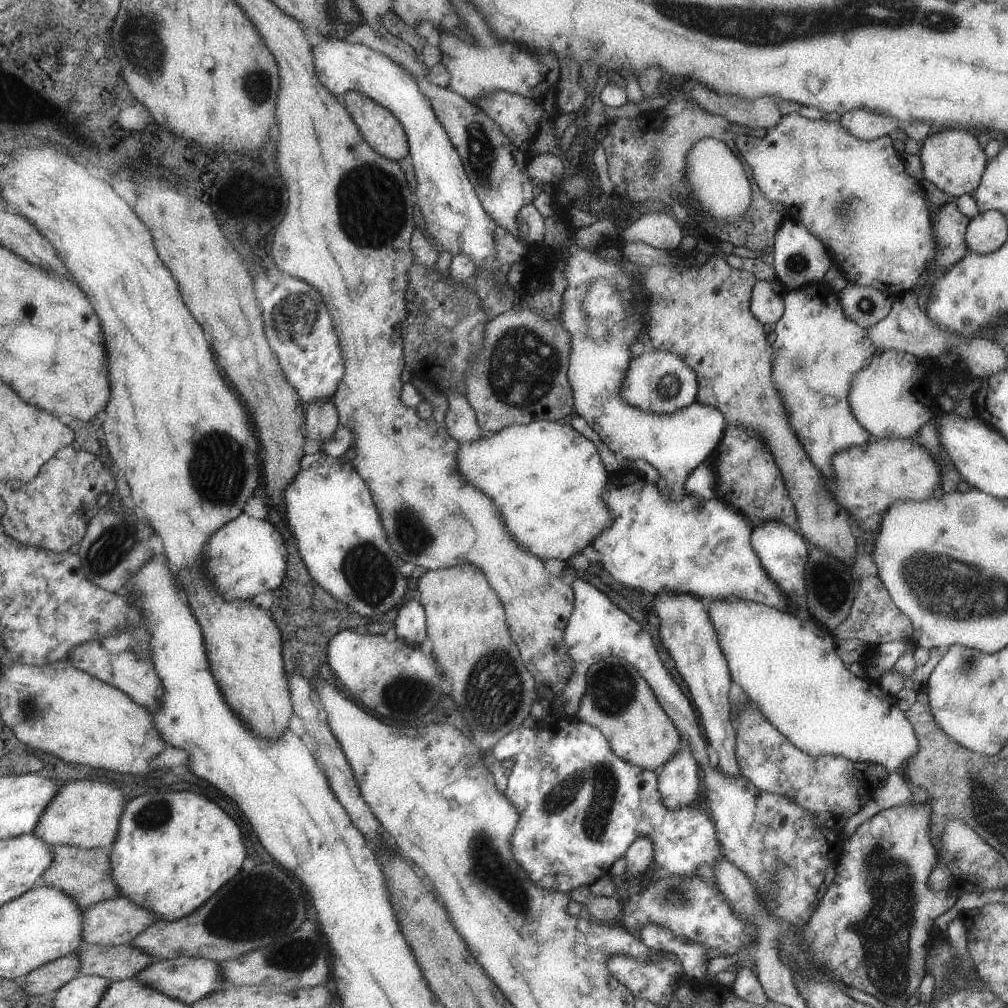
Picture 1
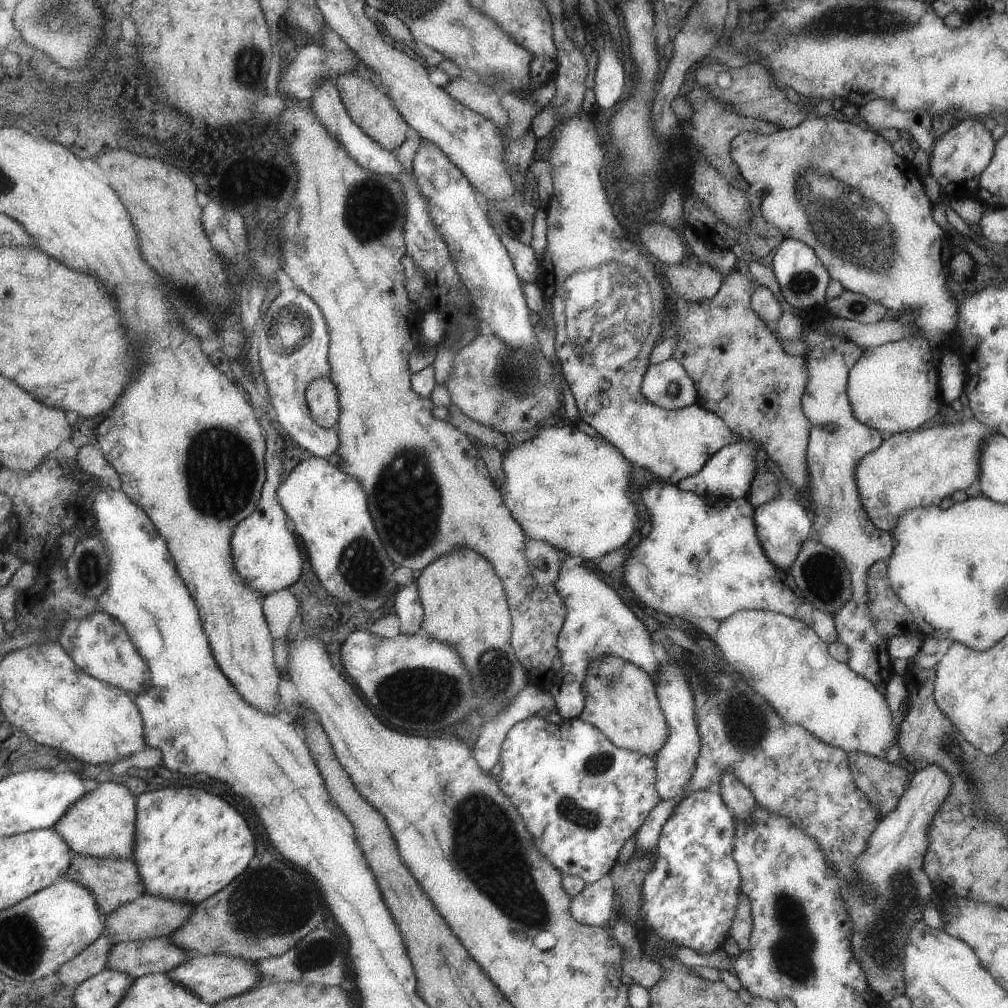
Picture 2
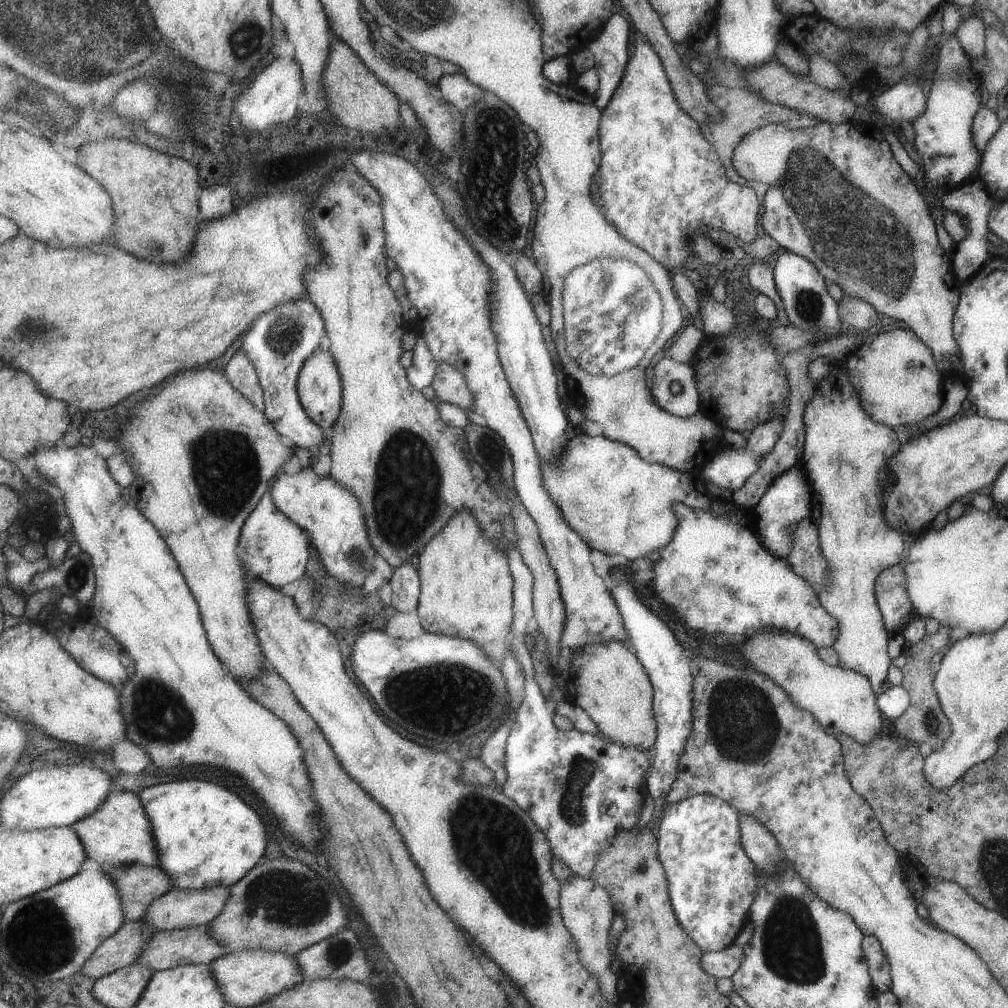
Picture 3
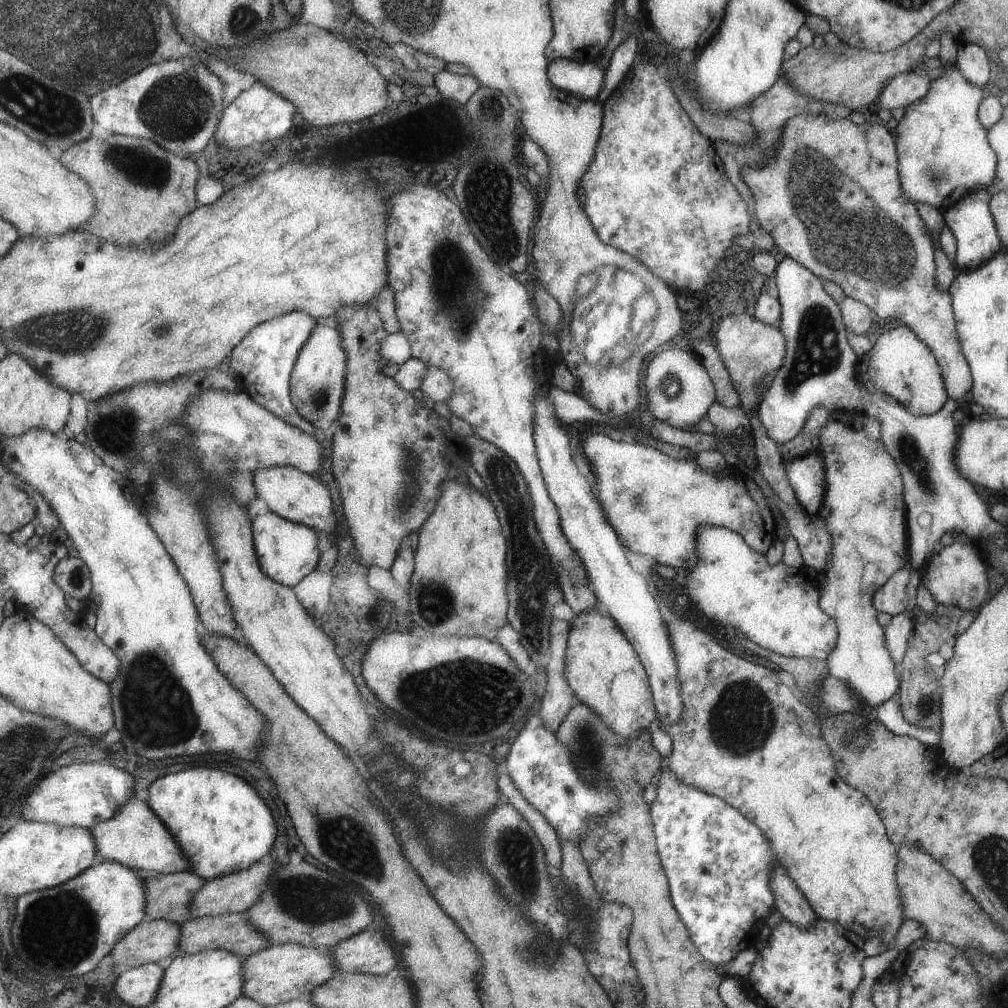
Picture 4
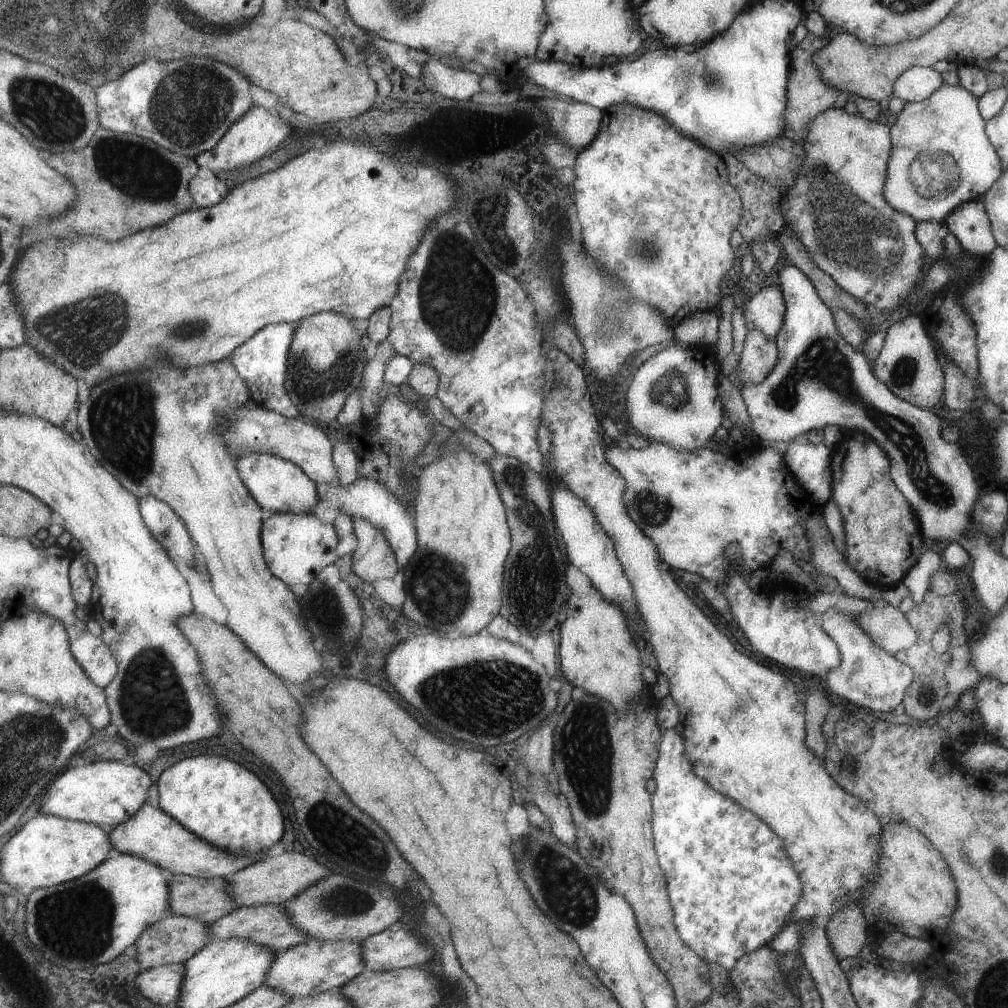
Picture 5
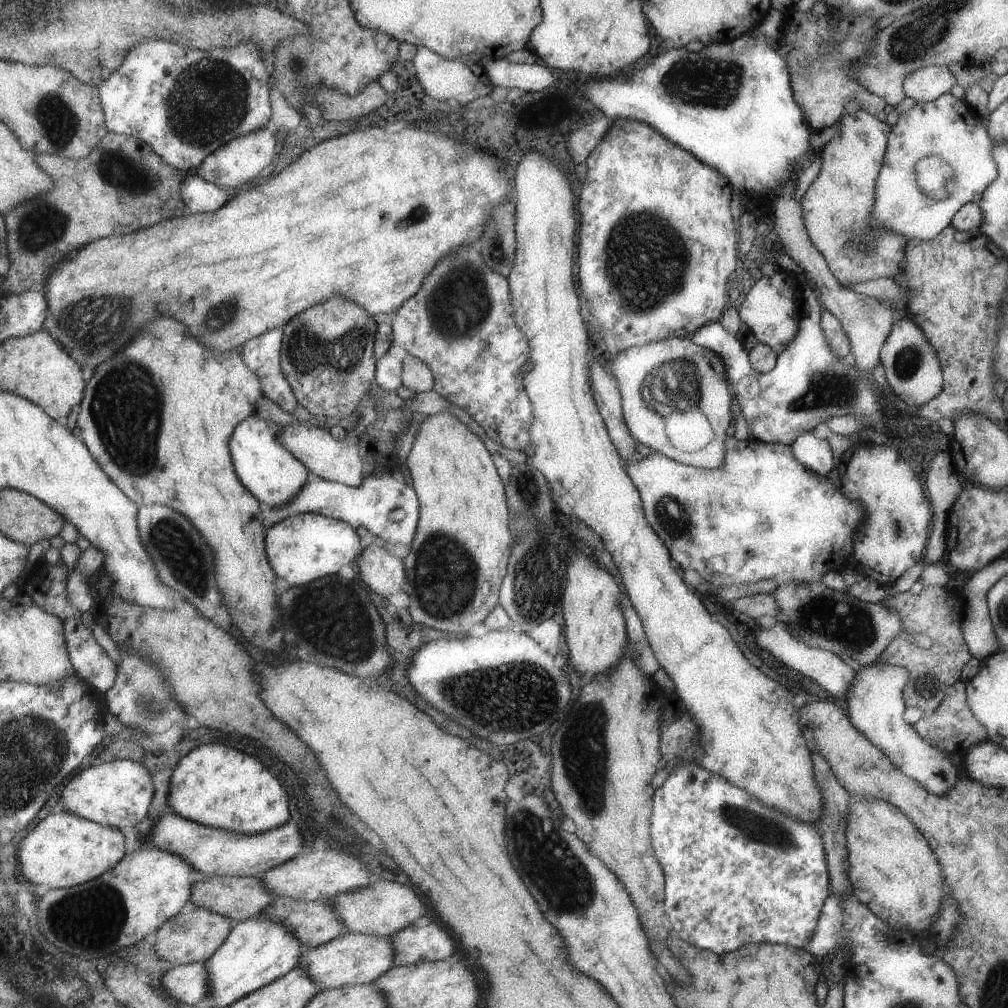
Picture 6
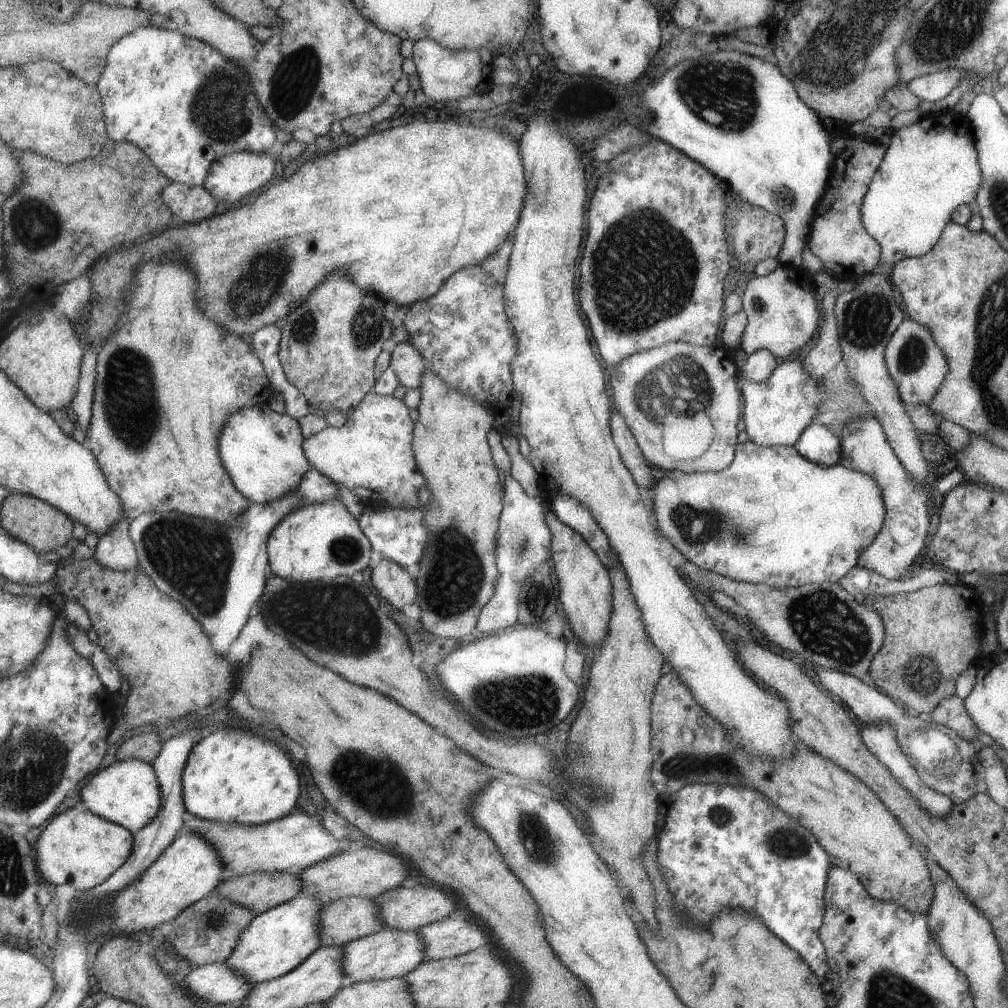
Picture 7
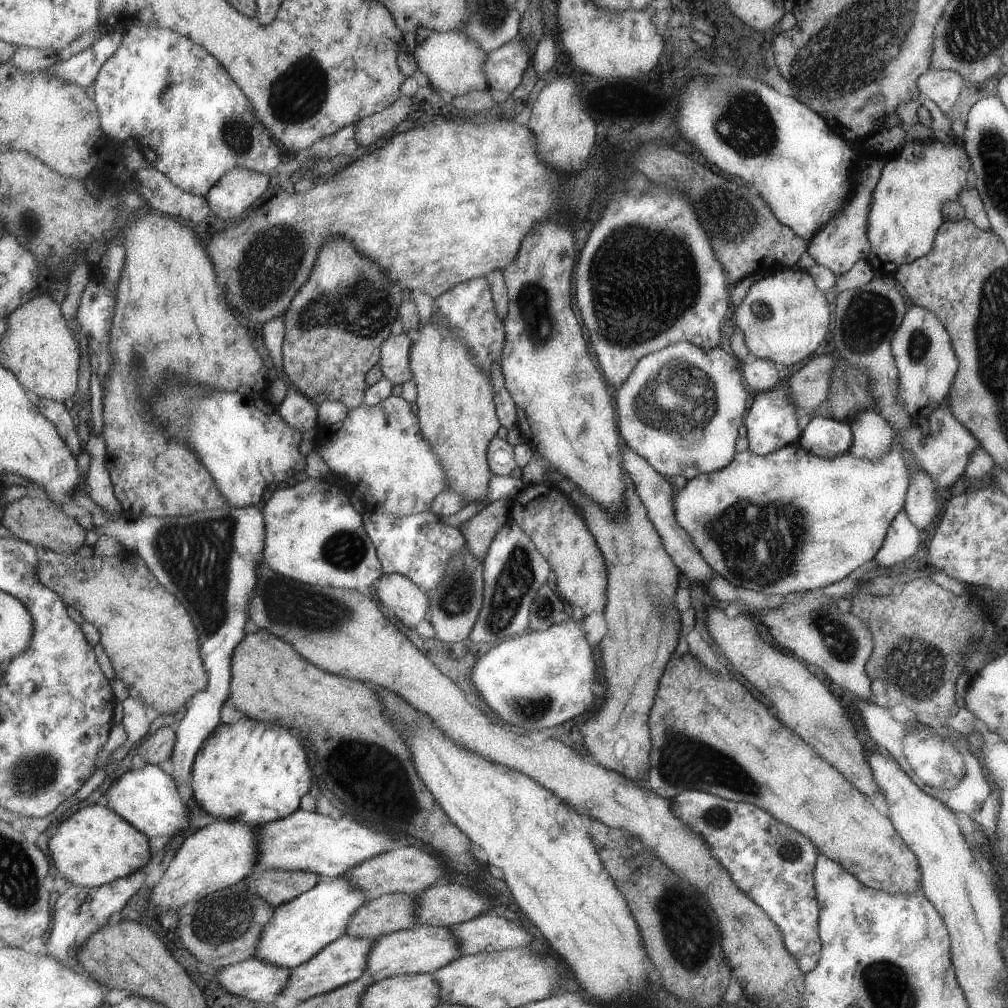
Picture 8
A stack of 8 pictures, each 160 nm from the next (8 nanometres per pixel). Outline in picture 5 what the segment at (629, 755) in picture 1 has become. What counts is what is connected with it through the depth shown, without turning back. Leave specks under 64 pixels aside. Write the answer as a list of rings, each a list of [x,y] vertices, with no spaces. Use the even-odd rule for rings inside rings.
[[[589,586],[589,590],[585,590],[583,594],[569,593],[570,596],[565,601],[567,618],[558,626],[560,635],[558,658],[562,674],[573,687],[581,688],[585,693],[603,698],[603,700],[611,702],[615,706],[615,710],[624,712],[629,709],[629,702],[639,698],[641,688],[646,682],[639,674],[644,670],[639,658],[641,651],[636,648],[635,641],[627,630],[625,614],[619,606],[607,602],[593,586]]]

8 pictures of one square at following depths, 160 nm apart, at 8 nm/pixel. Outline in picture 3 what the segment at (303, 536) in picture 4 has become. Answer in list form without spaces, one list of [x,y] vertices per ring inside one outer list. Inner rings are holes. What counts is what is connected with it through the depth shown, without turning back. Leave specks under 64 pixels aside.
[[[268,490],[259,506],[247,519],[238,550],[247,574],[281,590],[306,574],[307,564],[311,558],[309,544],[312,544],[309,534],[298,523],[283,514],[275,504],[272,492]]]

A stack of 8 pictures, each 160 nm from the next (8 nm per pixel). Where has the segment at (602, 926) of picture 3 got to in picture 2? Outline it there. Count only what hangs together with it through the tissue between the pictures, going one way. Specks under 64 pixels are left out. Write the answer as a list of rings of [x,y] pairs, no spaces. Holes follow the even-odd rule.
[[[608,874],[585,884],[583,890],[571,897],[569,913],[578,923],[589,926],[609,924],[613,908],[614,884]]]

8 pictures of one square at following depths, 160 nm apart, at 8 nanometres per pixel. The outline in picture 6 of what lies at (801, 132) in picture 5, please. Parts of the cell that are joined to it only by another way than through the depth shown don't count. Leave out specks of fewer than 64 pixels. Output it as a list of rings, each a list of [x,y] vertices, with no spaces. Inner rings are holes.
[[[808,10],[787,17],[787,28],[781,44],[793,46],[784,57],[790,68],[791,90],[794,101],[802,109],[806,123],[813,131],[823,130],[837,122],[844,112],[845,103],[851,98],[861,104],[858,108],[866,110],[870,115],[876,115],[882,110],[884,100],[865,90],[848,74],[850,62],[858,61],[868,51],[875,33],[878,30],[871,30],[871,22],[859,22],[859,26],[855,26],[855,22],[845,16],[813,16]]]

